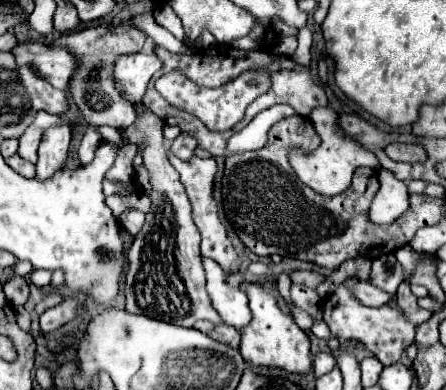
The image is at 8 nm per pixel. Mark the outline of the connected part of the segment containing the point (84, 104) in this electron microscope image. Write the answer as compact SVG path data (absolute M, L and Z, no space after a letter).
M109 20L109 22L89 28L89 30L61 34L57 40L53 40L49 44L51 48L69 50L77 60L77 68L69 82L69 94L87 124L91 124L91 126L107 124L117 130L125 130L127 126L131 126L135 122L135 110L131 108L131 104L127 104L127 100L121 98L121 94L115 88L113 70L115 70L115 62L119 56L141 52L145 40L147 40L147 34L141 32L139 28L135 28L131 24L111 26L111 20Z

